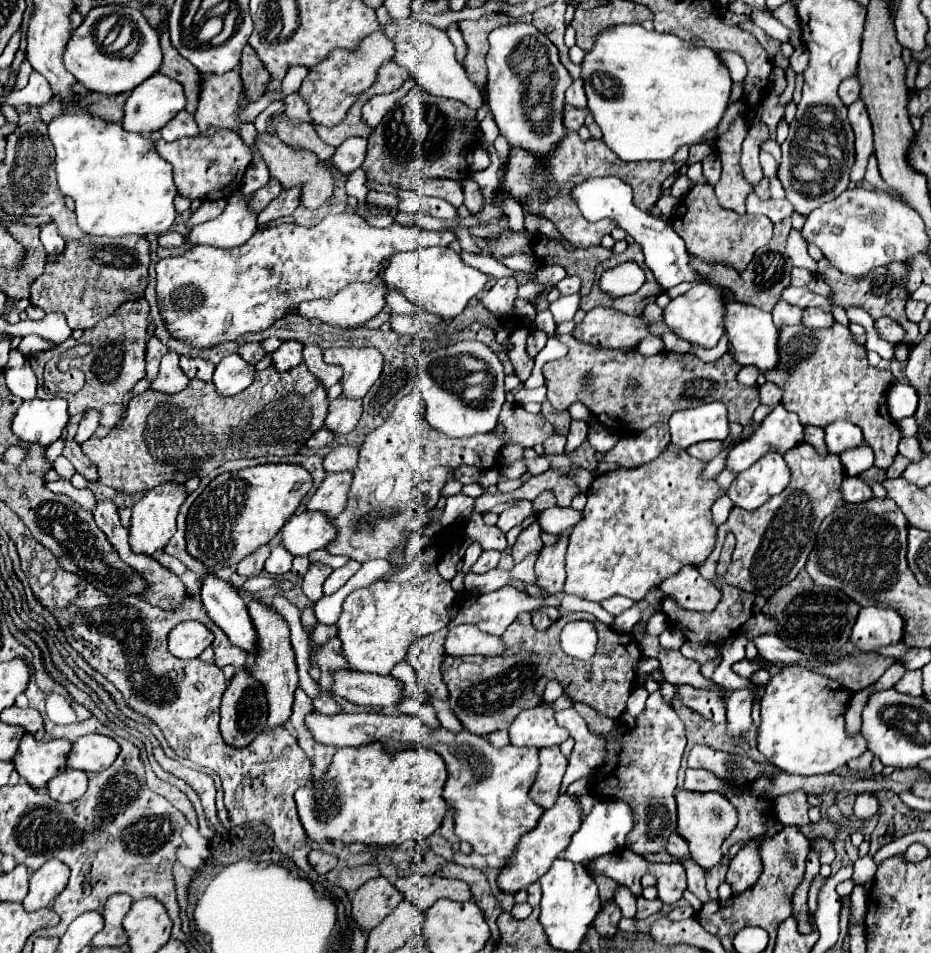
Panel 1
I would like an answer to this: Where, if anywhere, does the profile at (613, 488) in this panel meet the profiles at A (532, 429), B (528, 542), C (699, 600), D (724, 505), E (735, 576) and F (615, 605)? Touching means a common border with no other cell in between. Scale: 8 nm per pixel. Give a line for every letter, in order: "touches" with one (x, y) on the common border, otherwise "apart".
A: apart
B: apart
C: touches (678, 571)
D: touches (711, 512)
E: touches (712, 548)
F: touches (618, 594)

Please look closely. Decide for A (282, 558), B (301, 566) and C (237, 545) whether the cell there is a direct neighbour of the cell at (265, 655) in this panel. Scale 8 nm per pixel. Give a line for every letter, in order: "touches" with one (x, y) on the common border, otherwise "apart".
A: apart
B: apart
C: apart

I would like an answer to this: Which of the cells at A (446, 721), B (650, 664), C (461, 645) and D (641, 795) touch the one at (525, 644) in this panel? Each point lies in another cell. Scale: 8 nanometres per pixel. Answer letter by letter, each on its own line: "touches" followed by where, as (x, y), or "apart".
A: touches (457, 717)
B: touches (634, 666)
C: touches (480, 654)
D: touches (594, 709)

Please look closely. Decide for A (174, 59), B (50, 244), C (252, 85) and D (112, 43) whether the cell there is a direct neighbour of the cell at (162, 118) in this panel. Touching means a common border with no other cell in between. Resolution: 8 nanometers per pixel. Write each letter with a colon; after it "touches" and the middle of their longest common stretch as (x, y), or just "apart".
A: touches (178, 83)
B: apart
C: apart
D: touches (143, 81)

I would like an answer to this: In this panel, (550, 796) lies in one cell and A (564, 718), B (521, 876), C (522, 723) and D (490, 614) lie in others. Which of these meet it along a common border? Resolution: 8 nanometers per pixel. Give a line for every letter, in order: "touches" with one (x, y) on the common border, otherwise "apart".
A: touches (564, 775)
B: touches (554, 804)
C: touches (548, 746)
D: apart

